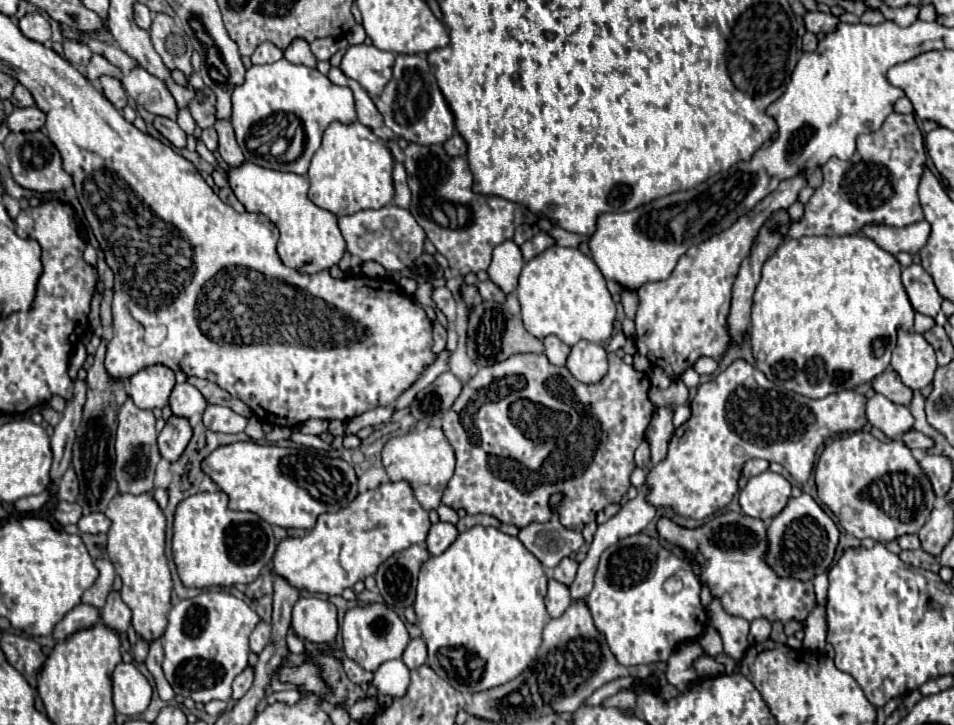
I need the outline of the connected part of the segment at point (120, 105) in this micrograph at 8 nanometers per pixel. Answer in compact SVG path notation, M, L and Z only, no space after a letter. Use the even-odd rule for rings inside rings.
M101 76L99 78L99 84L101 84L101 90L103 94L107 96L107 100L117 108L117 110L123 110L125 104L127 104L127 94L121 86L121 82L113 76Z

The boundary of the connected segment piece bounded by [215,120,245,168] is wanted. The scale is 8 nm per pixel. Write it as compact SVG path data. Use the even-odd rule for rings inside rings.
M217 120L215 130L219 134L219 154L229 164L229 168L237 168L245 162L245 156L241 154L241 148L237 146L233 126L229 120Z

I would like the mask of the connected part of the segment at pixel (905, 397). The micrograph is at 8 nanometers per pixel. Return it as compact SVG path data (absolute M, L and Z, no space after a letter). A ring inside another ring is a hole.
M887 366L885 372L879 374L879 376L873 380L871 386L873 386L875 392L887 396L887 398L889 398L891 402L895 402L895 404L907 404L907 406L909 406L911 396L913 396L913 392L903 386L901 378L897 378L897 372L895 372L891 366Z

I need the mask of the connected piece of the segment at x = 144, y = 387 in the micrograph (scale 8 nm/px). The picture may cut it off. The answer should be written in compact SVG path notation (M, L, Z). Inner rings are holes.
M149 366L129 380L133 402L143 410L163 408L169 404L169 394L175 386L175 374L167 366Z

